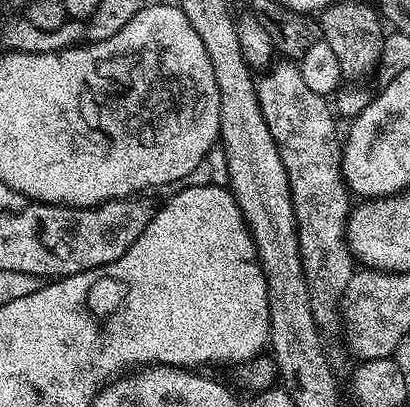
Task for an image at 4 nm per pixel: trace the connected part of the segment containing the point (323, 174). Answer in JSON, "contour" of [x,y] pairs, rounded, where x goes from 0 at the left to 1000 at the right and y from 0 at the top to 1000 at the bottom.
{"contour":[[[673,152],[634,184],[641,187],[629,187],[622,229],[637,287],[646,292],[656,327],[666,327],[676,376],[685,376],[685,398],[705,435],[720,570],[744,690],[754,700],[763,779],[780,806],[798,808],[829,791],[829,735],[861,668],[861,629],[846,602],[844,565],[861,489],[837,447],[832,322],[817,314],[810,256],[744,209],[744,189],[734,189],[717,152]]]}

